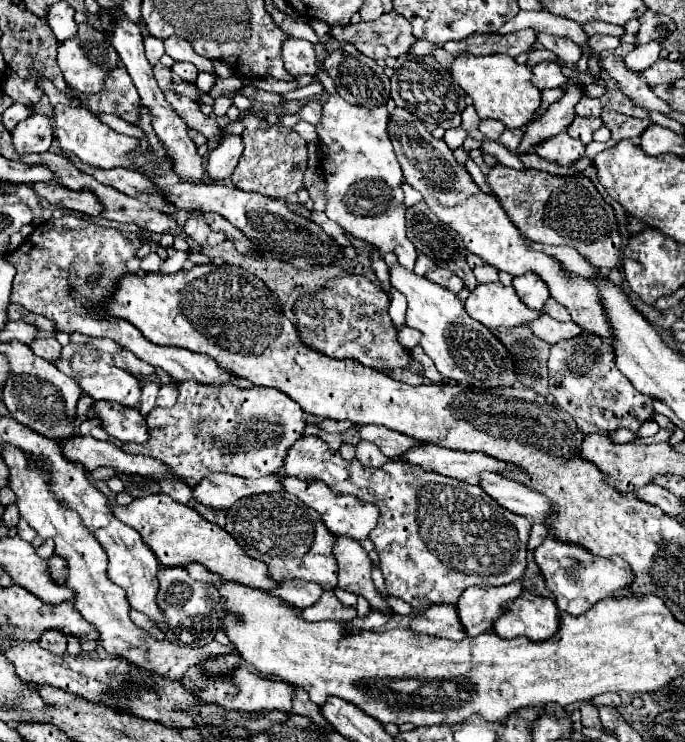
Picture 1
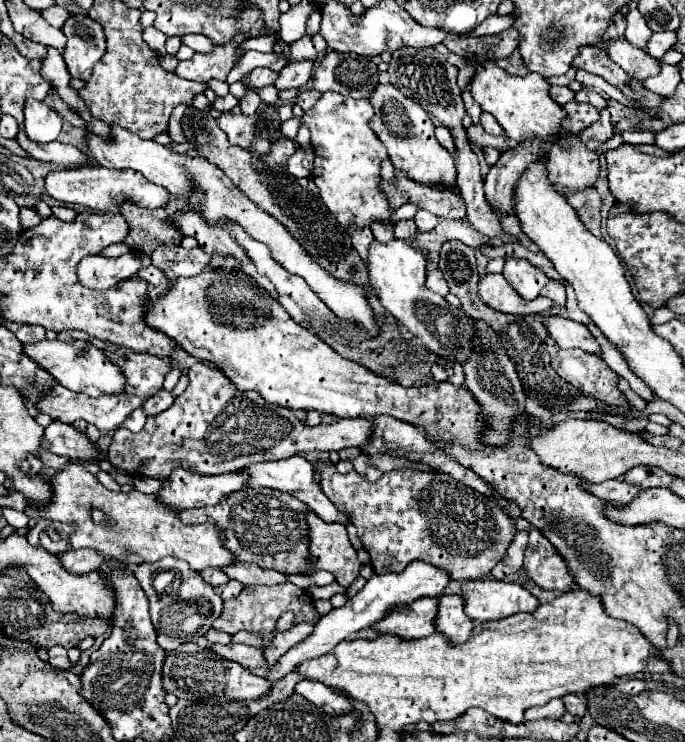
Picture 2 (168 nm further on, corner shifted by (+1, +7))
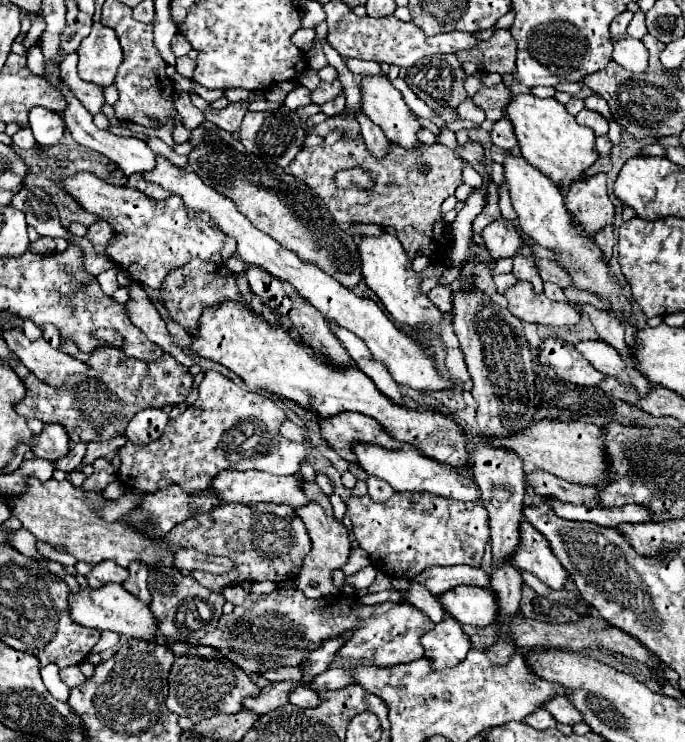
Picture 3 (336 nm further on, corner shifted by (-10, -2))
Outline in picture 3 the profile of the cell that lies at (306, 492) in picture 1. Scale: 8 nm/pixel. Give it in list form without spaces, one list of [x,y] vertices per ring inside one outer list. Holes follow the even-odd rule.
[[[219,472],[215,484],[211,486],[219,496],[223,496],[223,502],[235,502],[235,504],[257,504],[257,502],[275,502],[275,504],[289,504],[289,506],[305,506],[309,504],[305,490],[303,490],[303,476],[291,474],[291,476],[275,476],[269,472]]]

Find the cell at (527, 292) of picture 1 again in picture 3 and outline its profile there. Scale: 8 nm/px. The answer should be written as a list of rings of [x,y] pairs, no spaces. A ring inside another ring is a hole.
[[[517,254],[517,256],[513,258],[513,276],[515,276],[517,280],[527,280],[527,282],[531,282],[533,288],[535,288],[535,292],[537,292],[537,294],[543,294],[543,280],[539,278],[539,272],[537,272],[537,268],[535,268],[535,264],[533,264],[531,258]]]

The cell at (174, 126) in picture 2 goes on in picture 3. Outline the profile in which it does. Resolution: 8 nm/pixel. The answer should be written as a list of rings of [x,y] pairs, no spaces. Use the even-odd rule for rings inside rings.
[[[177,92],[175,106],[177,106],[177,112],[179,112],[185,128],[191,130],[191,128],[195,128],[203,122],[203,112],[191,104],[191,98],[189,98],[187,92]]]

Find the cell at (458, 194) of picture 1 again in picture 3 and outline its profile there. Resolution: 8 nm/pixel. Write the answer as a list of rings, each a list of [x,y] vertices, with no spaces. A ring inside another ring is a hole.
[[[365,76],[365,78],[361,80],[361,96],[363,96],[361,106],[363,106],[365,116],[367,116],[369,120],[373,120],[377,126],[381,126],[381,130],[385,132],[385,136],[387,136],[393,144],[397,144],[397,146],[401,146],[401,148],[405,148],[405,150],[417,150],[417,148],[421,146],[417,134],[419,134],[419,130],[421,130],[423,126],[419,124],[417,116],[415,116],[415,114],[409,110],[409,106],[405,104],[401,92],[399,92],[397,88],[393,88],[391,82],[389,82],[385,76]]]

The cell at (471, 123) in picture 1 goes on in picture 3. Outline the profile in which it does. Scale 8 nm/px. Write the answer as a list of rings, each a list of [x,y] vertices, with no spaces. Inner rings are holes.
[[[499,84],[493,88],[481,88],[473,96],[473,102],[475,102],[475,106],[479,106],[485,112],[487,120],[497,122],[503,118],[503,108],[507,106],[509,98],[511,98],[511,90],[505,88],[505,84]]]

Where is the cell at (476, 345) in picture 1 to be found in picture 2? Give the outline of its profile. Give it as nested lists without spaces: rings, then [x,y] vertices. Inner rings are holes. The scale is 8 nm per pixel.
[[[392,239],[392,243],[378,243],[378,241],[372,241],[370,247],[368,247],[368,279],[370,279],[370,285],[372,289],[376,291],[380,303],[384,305],[386,311],[390,311],[402,325],[406,325],[416,337],[422,339],[424,347],[430,349],[432,353],[440,355],[440,357],[446,357],[446,359],[454,359],[458,363],[464,363],[470,355],[470,339],[472,339],[472,325],[468,321],[468,317],[464,315],[464,311],[460,311],[458,307],[450,307],[448,301],[436,293],[432,293],[424,281],[426,281],[426,259],[420,251],[412,249],[408,243],[404,241],[398,241],[398,239]]]

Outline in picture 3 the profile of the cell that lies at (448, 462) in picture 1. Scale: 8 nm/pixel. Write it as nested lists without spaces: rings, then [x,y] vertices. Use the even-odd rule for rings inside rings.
[[[345,412],[343,416],[335,416],[335,420],[321,420],[323,438],[331,444],[331,448],[337,450],[341,458],[347,462],[357,464],[355,452],[349,446],[355,444],[379,444],[389,450],[399,450],[401,444],[379,426],[377,420],[371,420],[369,416],[359,416],[355,412]]]

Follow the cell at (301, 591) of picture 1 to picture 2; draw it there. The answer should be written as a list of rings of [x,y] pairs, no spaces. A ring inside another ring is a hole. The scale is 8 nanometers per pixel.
[[[234,561],[226,567],[222,567],[222,571],[230,577],[236,579],[244,585],[278,585],[284,583],[288,575],[278,573],[278,571],[266,571],[266,569],[258,569],[252,563],[242,563],[242,561]]]

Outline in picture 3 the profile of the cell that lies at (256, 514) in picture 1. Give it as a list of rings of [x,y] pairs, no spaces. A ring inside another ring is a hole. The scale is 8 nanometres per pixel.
[[[223,502],[209,514],[199,514],[183,524],[177,524],[171,532],[165,534],[165,540],[171,542],[171,546],[175,548],[195,548],[205,554],[227,556],[235,562],[237,568],[233,574],[223,574],[223,576],[201,574],[201,572],[191,574],[199,584],[215,592],[221,592],[225,586],[239,584],[243,580],[249,582],[293,580],[301,570],[303,558],[311,550],[307,528],[303,520],[295,514],[295,508],[287,504],[267,504],[267,502],[251,506]]]

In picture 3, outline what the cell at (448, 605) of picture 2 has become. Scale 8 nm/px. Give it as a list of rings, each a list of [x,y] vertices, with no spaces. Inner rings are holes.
[[[447,616],[423,636],[423,648],[427,648],[425,656],[433,660],[435,668],[443,670],[459,664],[467,656],[471,638],[453,616]]]

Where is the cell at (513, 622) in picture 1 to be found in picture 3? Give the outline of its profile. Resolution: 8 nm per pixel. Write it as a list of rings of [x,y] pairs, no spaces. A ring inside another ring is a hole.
[[[455,588],[447,596],[439,596],[439,602],[461,624],[483,628],[499,620],[499,602],[491,588]]]

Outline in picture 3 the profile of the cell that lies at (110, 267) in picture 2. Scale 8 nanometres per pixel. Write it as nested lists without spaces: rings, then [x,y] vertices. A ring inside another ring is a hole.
[[[115,270],[101,272],[101,274],[97,276],[97,280],[99,280],[99,284],[101,284],[101,290],[103,290],[105,294],[109,294],[109,296],[119,288],[119,282],[117,282],[117,276],[115,276]]]

